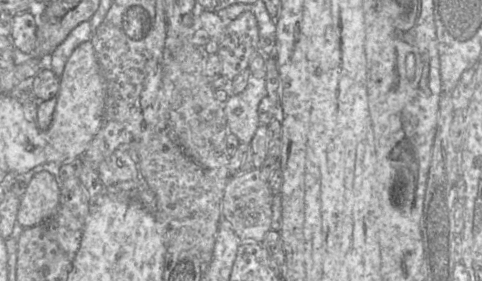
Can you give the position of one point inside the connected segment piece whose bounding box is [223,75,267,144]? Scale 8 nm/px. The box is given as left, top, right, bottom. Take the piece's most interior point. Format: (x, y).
(240, 110)

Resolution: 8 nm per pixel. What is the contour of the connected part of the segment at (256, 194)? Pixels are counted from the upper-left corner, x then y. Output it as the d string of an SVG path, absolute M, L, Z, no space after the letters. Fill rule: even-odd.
M259 169L230 177L228 180L221 205L221 218L226 219L232 226L238 238L254 240L261 243L265 234L271 229L273 194L264 180Z

